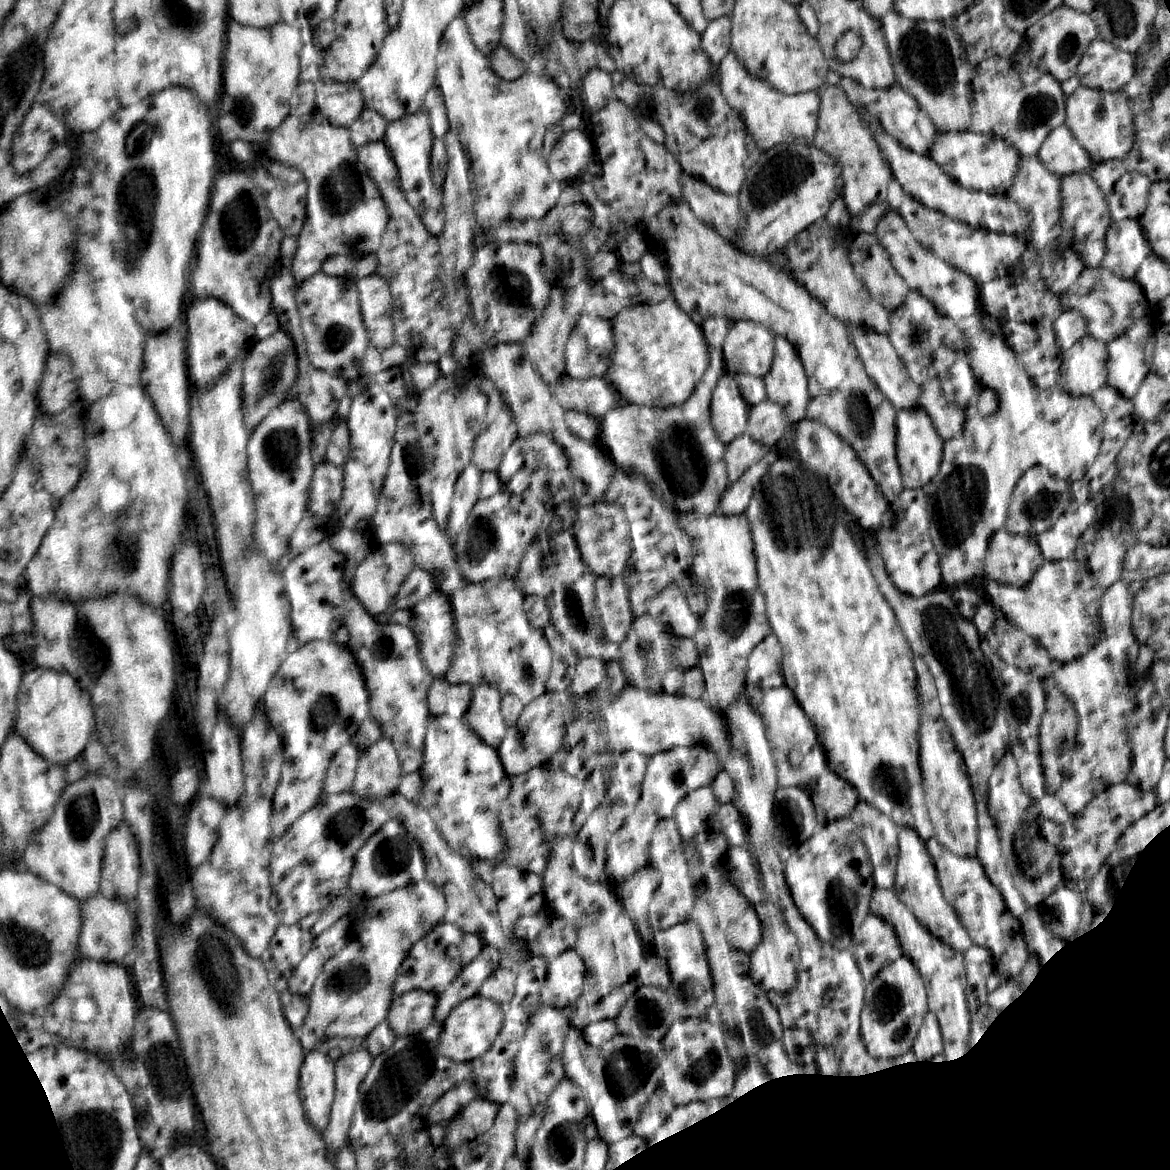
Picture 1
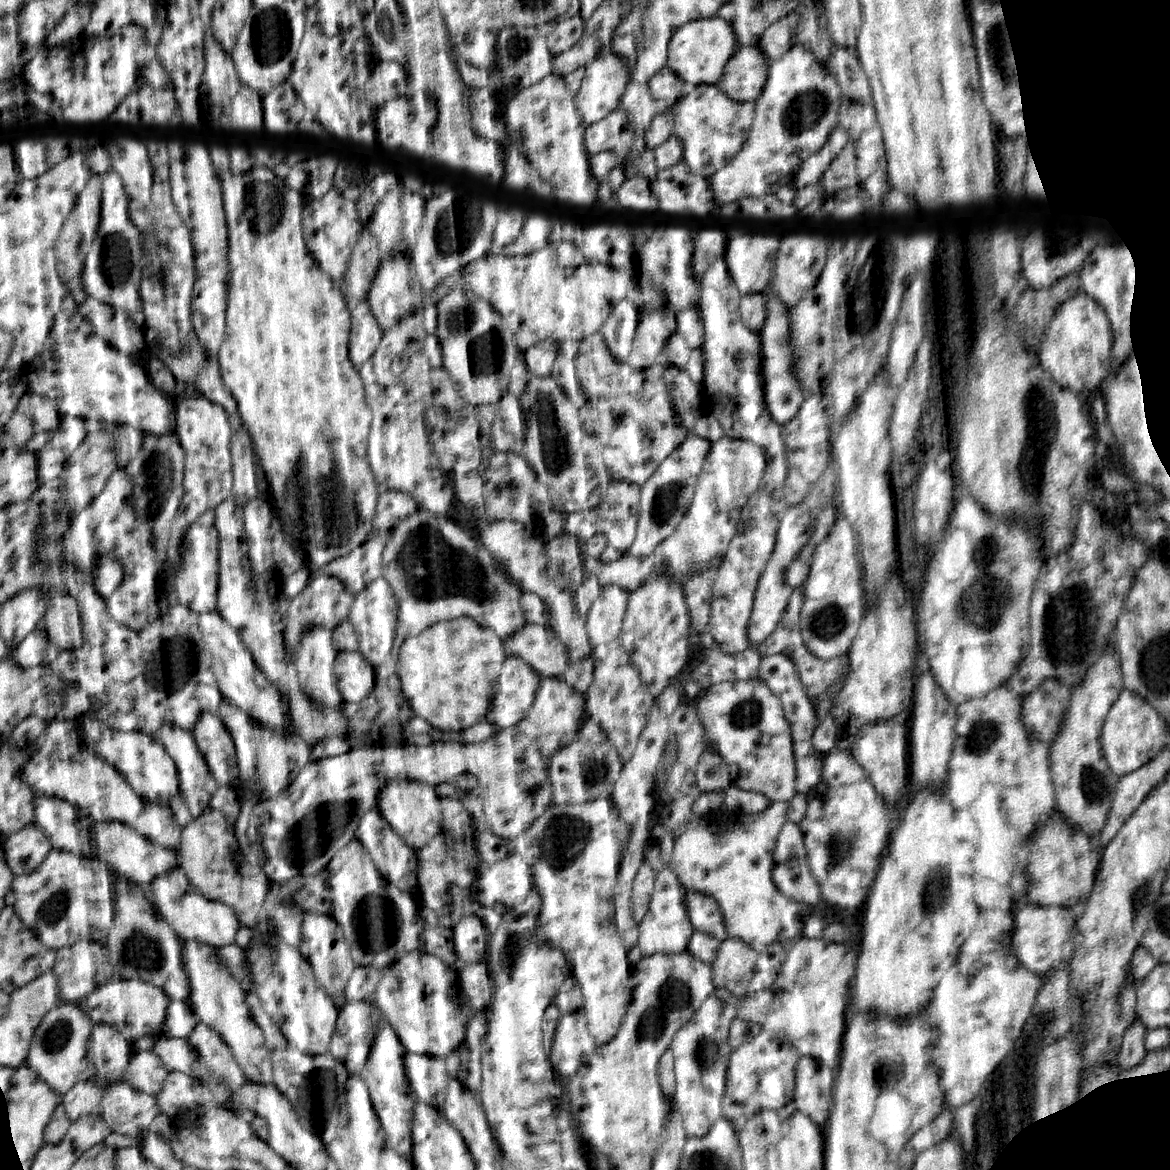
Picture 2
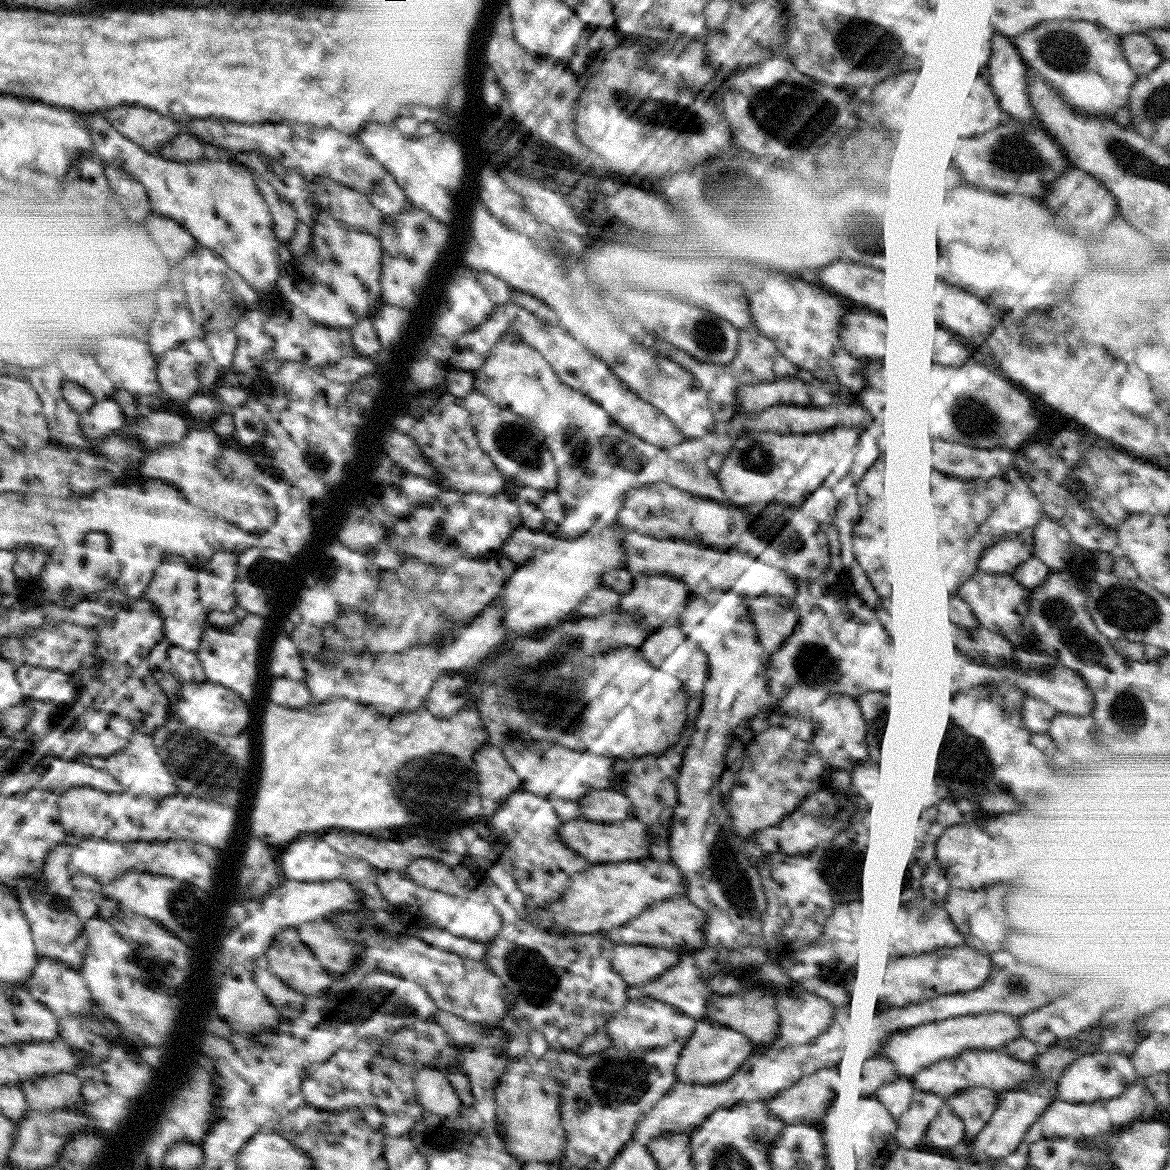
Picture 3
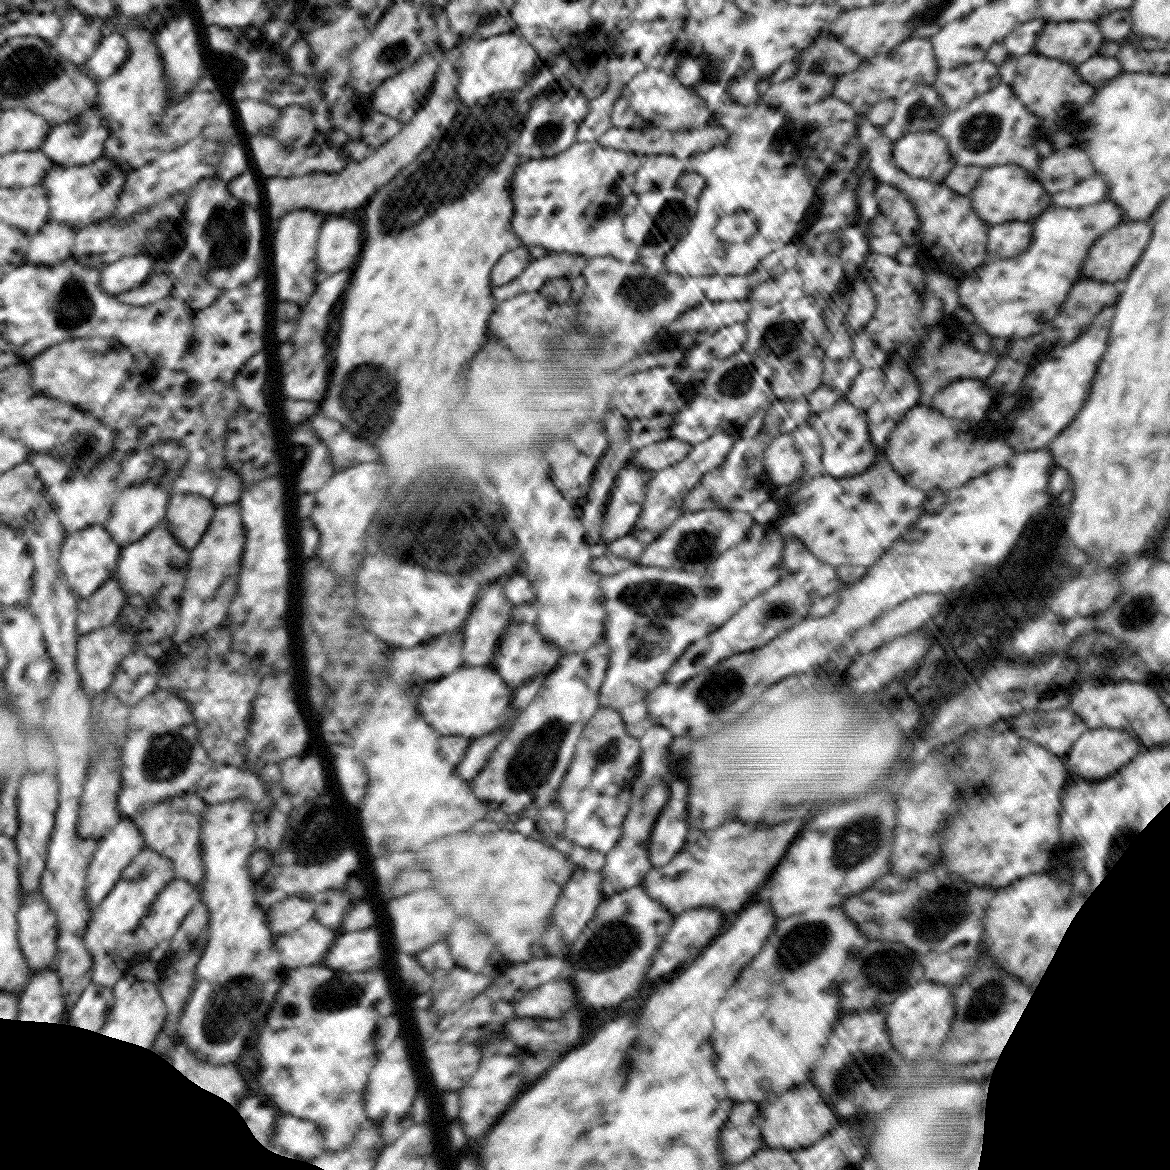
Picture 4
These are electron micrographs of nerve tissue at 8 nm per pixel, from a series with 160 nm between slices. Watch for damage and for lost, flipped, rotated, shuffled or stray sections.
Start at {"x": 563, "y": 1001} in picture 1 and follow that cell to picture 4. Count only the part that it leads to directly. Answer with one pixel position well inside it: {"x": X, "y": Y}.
{"x": 924, "y": 155}

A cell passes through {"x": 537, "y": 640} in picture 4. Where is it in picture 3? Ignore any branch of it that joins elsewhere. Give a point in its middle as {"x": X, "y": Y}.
{"x": 659, "y": 601}

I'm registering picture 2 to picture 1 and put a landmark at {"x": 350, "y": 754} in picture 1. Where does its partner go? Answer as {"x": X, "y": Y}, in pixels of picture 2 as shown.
{"x": 784, "y": 286}

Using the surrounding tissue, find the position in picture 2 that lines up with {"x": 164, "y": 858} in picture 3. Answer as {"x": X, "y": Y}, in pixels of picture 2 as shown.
{"x": 164, "y": 221}

